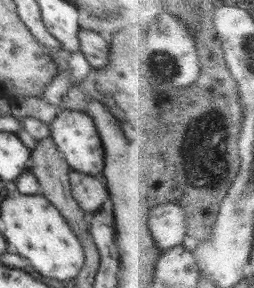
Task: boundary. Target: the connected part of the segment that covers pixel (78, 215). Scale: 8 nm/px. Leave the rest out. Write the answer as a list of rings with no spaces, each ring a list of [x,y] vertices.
[[[49,135],[43,139],[36,140],[35,149],[31,150],[30,155],[32,155],[33,158],[33,165],[31,165],[30,170],[35,174],[35,177],[40,183],[41,194],[61,212],[61,215],[71,225],[72,231],[75,234],[79,235],[79,237],[91,236],[89,225],[85,224],[85,220],[83,220],[83,215],[85,215],[87,211],[81,209],[78,201],[75,201],[71,193],[71,184],[69,183],[68,174],[71,168],[61,158],[61,153],[58,151],[58,147],[52,136]]]

